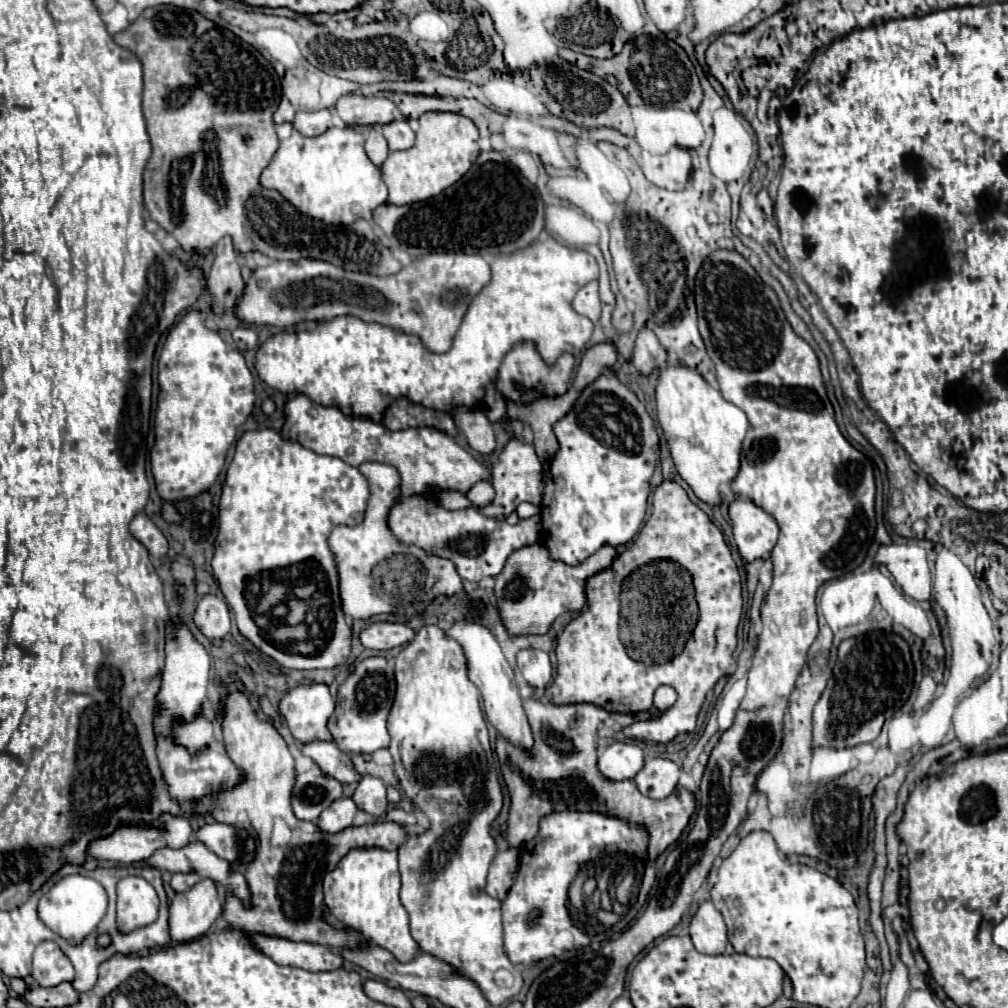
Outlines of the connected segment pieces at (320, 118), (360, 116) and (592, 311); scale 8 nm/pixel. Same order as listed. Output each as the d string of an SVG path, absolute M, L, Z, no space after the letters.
M320 109L320 111L300 111L296 113L294 127L308 137L322 135L332 125L332 111Z
M360 93L342 95L336 103L336 113L346 125L390 123L398 117L396 105L388 97L366 97Z
M598 281L584 285L576 297L572 299L572 307L576 313L598 321L600 319L600 299L598 299Z

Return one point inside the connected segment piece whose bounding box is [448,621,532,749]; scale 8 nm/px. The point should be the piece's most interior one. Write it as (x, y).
(488, 668)

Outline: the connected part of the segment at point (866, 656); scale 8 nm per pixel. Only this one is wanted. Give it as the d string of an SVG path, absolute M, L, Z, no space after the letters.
M870 631L850 637L838 647L832 681L814 709L814 747L854 747L858 743L870 743L880 735L886 707L902 707L902 695L904 703L910 697L914 681L910 647L892 631Z

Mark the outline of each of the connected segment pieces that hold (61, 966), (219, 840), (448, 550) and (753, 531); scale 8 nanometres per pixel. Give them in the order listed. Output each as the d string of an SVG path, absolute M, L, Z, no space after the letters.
M42 941L34 951L32 977L42 987L52 987L74 979L74 967L54 941Z
M206 823L200 829L196 829L194 835L212 853L216 853L220 859L226 859L230 863L240 857L240 851L238 851L240 839L244 841L244 861L250 861L254 857L254 839L246 831L236 831L230 825Z
M424 495L406 497L396 503L396 507L390 511L388 523L400 541L424 547L424 551L432 551L434 555L448 555L448 559L456 563L456 569L466 581L482 581L488 575L496 577L510 553L520 547L538 543L542 533L540 515L520 521L518 525L508 525L504 519L490 519L482 515L476 507L448 511L440 507L440 503L436 503L432 497L426 499Z
M736 499L728 507L734 541L746 563L766 559L776 545L778 525L772 515L754 505L750 499Z

